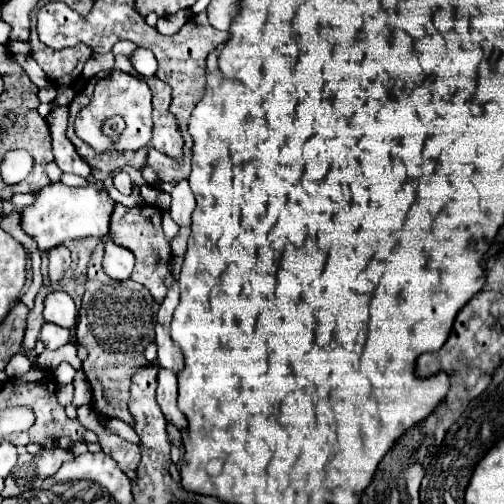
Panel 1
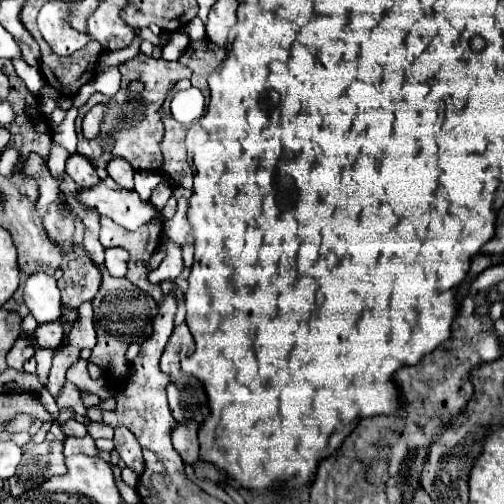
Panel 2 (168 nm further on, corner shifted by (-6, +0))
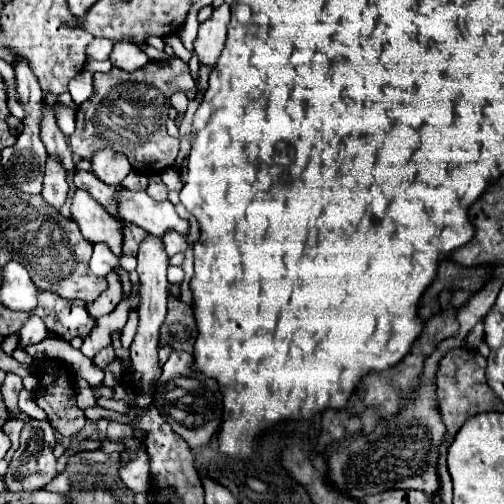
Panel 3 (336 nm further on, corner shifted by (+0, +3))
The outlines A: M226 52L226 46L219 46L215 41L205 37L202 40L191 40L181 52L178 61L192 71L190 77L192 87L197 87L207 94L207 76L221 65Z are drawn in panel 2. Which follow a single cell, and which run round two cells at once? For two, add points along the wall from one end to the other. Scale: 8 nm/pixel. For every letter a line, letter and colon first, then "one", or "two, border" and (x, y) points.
A: one

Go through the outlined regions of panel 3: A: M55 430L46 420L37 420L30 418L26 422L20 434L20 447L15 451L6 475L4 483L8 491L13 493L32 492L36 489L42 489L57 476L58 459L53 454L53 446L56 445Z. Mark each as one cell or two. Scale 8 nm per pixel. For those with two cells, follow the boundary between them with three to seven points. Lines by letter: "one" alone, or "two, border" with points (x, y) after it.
A: one

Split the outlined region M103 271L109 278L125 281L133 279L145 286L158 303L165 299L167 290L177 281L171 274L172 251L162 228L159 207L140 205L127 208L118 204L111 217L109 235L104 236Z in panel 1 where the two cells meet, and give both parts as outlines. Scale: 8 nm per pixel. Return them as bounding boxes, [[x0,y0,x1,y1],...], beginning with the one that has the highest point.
[[109,204,177,302],[103,235,135,281]]

